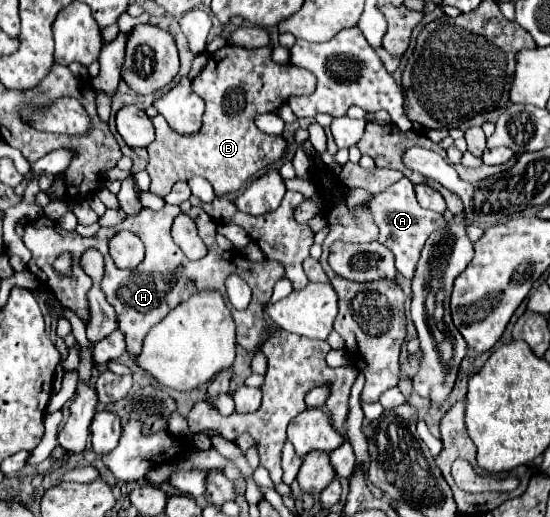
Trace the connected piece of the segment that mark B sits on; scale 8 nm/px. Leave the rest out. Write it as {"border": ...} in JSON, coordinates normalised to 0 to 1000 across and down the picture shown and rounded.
{"border":[[[409,87],[398,99],[380,106],[373,133],[351,153],[351,176],[362,180],[365,191],[373,191],[369,246],[358,261],[322,261],[298,226],[293,222],[278,226],[285,265],[267,284],[271,292],[267,335],[275,342],[271,369],[293,381],[300,381],[322,350],[344,350],[347,342],[358,342],[358,338],[373,342],[387,358],[395,381],[405,381],[405,377],[435,369],[449,354],[449,346],[460,342],[467,331],[482,323],[496,323],[525,292],[525,277],[515,265],[500,265],[500,261],[485,261],[471,253],[464,242],[464,226],[475,219],[504,215],[511,203],[525,199],[525,191],[536,184],[565,184],[565,176],[573,176],[573,145],[565,145],[565,137],[551,130],[500,122],[493,114],[493,87],[471,91],[471,95],[442,95],[431,87]]]}

